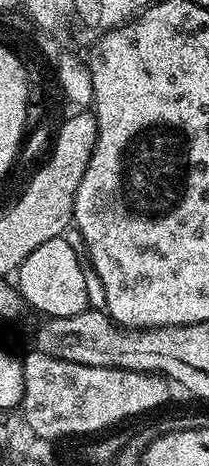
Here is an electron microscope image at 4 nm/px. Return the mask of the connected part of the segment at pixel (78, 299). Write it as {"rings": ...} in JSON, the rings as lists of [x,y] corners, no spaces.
{"rings":[[[66,237],[56,238],[54,240],[46,241],[44,244],[37,246],[32,253],[28,254],[28,262],[26,263],[26,267],[20,270],[18,274],[16,274],[16,286],[18,292],[22,294],[23,304],[27,308],[35,307],[38,311],[43,311],[41,314],[46,317],[72,317],[72,313],[80,313],[81,311],[85,311],[87,307],[91,306],[92,299],[90,299],[90,291],[86,288],[86,271],[87,268],[84,266],[82,268],[82,263],[78,260],[78,255],[74,252],[74,247],[69,243]]]}

